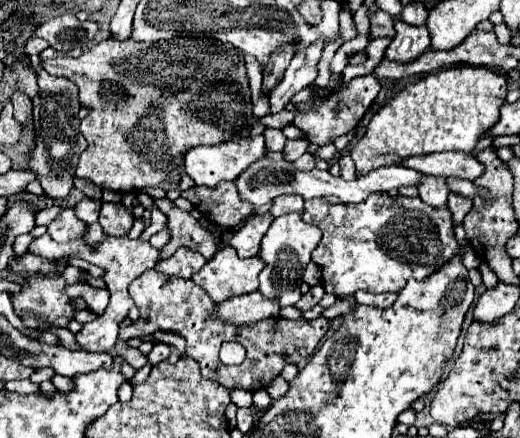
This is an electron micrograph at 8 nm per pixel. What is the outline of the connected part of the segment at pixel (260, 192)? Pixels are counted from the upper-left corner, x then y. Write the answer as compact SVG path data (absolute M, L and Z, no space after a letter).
M261 158L257 160L253 166L249 166L237 180L237 188L239 188L239 194L241 198L245 198L247 202L251 202L253 206L263 206L267 202L271 202L273 198L281 196L281 194L299 194L303 196L305 200L309 198L317 198L317 196L337 196L341 202L363 202L369 194L373 192L389 192L391 188L403 188L403 186L419 186L421 180L425 178L425 174L421 174L419 170L413 170L413 168L405 168L405 166L387 166L387 168L379 168L379 170L373 170L365 176L357 176L355 180L347 182L343 180L341 176L331 176L327 170L321 172L321 170L311 170L311 172L299 172L295 170L295 166L291 162L273 162L269 158Z

